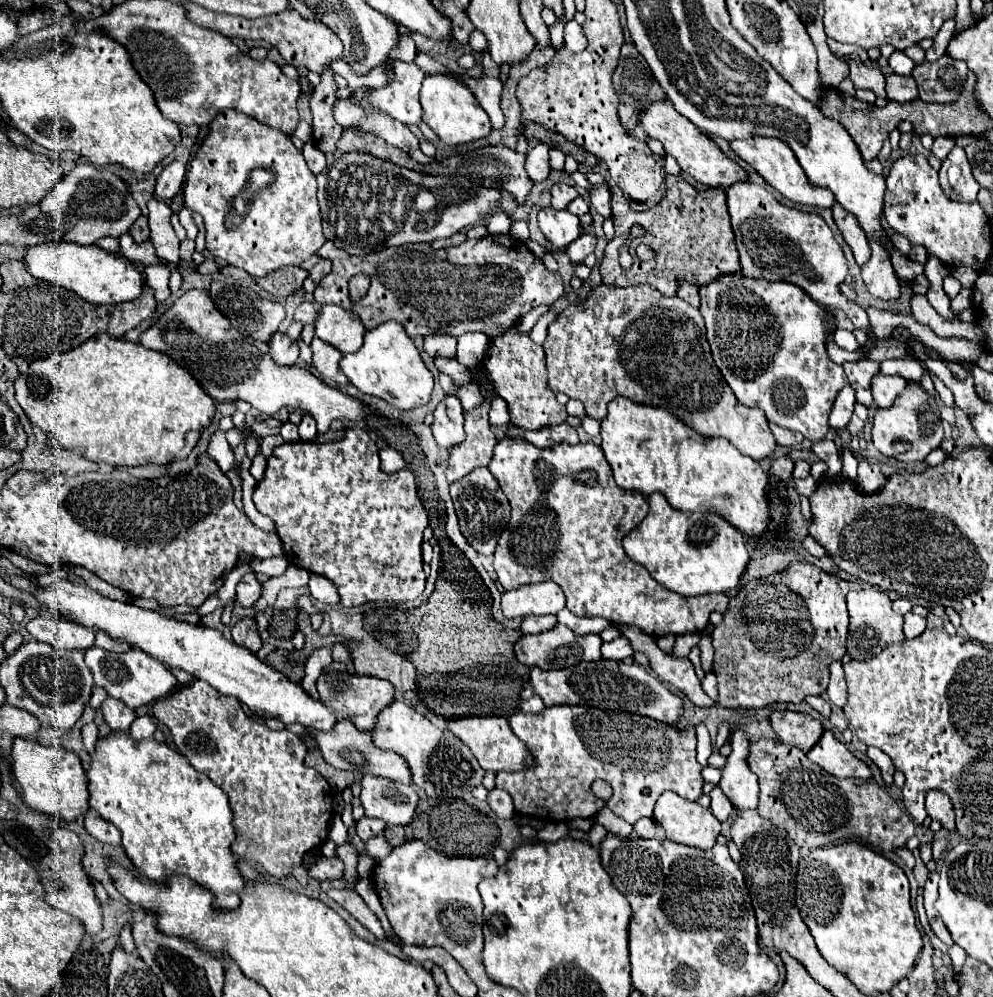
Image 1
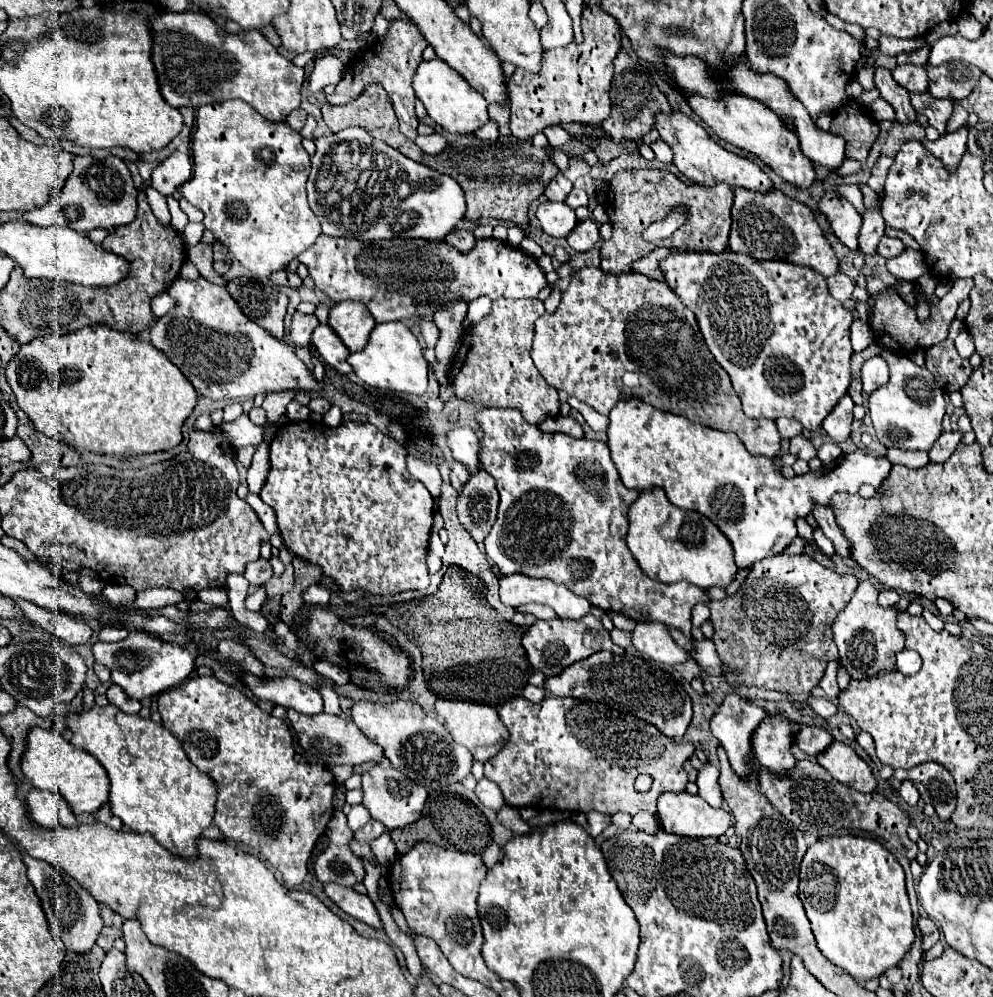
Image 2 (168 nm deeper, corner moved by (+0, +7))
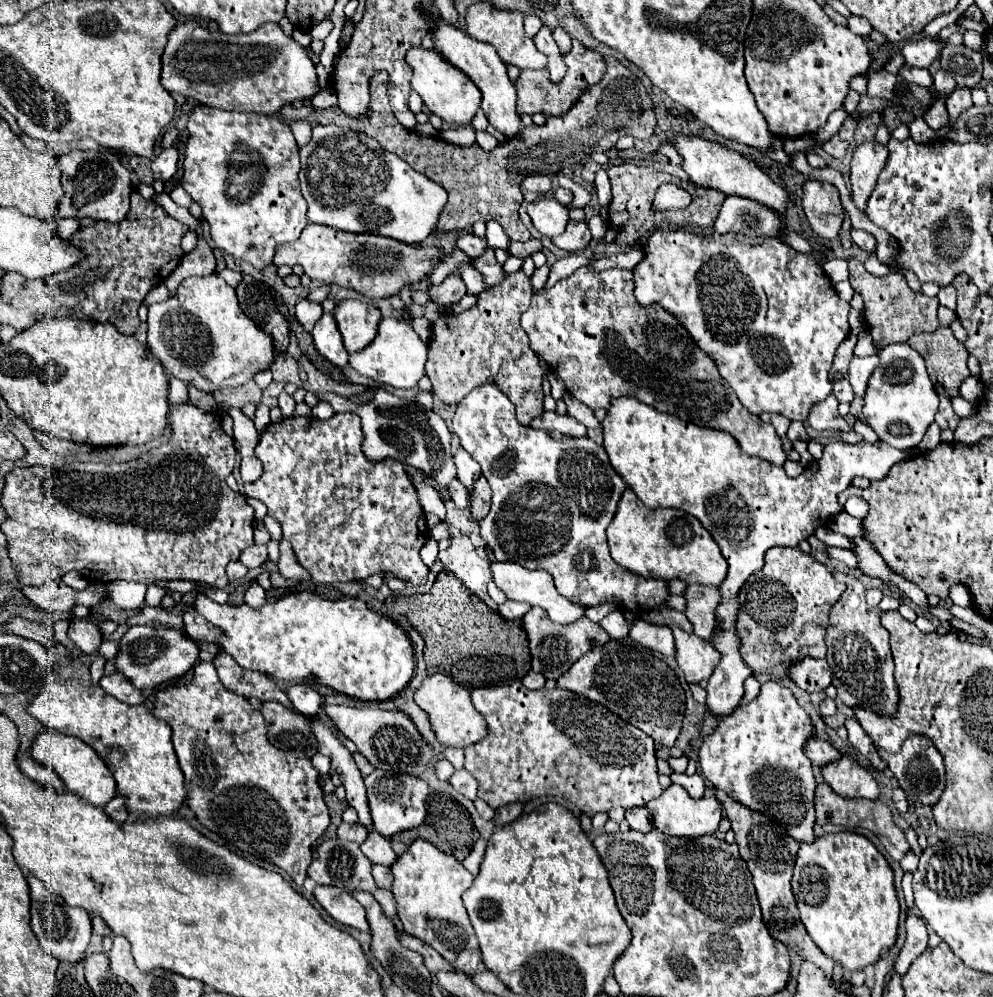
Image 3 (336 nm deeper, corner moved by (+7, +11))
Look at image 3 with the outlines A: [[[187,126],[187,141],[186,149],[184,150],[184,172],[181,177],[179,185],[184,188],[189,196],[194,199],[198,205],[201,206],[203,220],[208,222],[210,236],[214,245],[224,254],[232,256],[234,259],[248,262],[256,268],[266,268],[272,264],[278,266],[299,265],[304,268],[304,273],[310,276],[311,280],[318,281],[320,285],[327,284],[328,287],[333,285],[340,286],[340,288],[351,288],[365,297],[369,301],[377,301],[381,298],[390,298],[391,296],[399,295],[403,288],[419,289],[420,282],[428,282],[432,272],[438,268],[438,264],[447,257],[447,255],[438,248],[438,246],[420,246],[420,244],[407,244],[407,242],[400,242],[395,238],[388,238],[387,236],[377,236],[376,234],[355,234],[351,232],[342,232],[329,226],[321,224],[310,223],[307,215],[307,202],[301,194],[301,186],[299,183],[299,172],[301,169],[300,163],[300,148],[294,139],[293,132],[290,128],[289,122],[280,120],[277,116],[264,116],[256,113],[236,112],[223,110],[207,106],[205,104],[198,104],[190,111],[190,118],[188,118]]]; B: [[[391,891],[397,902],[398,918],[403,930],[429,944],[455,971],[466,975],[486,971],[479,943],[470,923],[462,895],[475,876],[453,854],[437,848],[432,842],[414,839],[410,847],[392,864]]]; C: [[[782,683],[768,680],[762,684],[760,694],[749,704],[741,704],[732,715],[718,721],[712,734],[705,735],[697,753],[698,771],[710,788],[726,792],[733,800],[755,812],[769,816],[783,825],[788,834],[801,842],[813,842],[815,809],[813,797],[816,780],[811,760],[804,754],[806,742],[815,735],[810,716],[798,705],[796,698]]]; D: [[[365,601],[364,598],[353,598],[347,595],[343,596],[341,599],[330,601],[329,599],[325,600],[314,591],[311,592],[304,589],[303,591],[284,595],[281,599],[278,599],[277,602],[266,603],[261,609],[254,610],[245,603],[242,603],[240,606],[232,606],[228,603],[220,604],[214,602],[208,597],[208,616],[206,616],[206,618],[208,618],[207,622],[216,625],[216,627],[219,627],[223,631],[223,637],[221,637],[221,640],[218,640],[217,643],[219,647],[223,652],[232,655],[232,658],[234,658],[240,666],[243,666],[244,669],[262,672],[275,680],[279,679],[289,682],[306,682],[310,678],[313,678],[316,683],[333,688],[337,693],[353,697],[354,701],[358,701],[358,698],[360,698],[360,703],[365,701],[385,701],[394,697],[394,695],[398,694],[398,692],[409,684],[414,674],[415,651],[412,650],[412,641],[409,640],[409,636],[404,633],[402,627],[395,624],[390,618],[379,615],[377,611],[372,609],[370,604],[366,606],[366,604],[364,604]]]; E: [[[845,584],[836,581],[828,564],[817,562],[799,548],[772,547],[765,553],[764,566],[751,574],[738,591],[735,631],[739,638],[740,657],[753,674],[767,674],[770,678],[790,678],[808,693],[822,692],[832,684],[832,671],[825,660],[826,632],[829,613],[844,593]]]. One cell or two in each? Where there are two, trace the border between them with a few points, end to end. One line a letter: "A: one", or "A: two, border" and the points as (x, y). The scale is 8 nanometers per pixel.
A: two, border (309, 222), (294, 242), (281, 243), (275, 249), (273, 263)
B: one
C: one
D: one
E: two, border (824, 659), (805, 657), (795, 662), (789, 669), (789, 677)

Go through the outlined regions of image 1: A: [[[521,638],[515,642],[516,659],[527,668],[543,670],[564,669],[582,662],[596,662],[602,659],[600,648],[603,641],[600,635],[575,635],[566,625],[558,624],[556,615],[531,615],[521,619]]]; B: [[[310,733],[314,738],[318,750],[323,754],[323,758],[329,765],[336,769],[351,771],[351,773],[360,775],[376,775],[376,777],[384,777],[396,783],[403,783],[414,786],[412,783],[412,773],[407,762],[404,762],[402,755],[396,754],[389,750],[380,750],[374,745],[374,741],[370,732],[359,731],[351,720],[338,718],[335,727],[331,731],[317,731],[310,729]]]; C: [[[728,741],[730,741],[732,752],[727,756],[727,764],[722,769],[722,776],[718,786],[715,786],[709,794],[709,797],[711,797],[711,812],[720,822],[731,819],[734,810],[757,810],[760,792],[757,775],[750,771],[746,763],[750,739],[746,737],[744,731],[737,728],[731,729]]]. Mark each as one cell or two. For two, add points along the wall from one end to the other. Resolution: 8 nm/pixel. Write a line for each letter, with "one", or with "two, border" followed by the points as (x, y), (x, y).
A: two, border (558, 624), (541, 632), (522, 634)
B: one
C: two, border (717, 786), (725, 797), (734, 809)

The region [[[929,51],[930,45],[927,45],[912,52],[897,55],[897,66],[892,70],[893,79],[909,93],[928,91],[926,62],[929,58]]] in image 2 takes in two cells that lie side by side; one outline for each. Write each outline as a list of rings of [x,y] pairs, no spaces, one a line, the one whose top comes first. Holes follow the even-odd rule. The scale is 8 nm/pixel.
[[[927,45],[923,48],[918,48],[912,52],[903,52],[897,55],[897,65],[926,65],[926,62],[929,58],[929,51],[930,45]]]
[[[902,65],[896,66],[892,70],[893,79],[902,88],[911,92],[924,92],[928,91],[928,73],[926,65]]]

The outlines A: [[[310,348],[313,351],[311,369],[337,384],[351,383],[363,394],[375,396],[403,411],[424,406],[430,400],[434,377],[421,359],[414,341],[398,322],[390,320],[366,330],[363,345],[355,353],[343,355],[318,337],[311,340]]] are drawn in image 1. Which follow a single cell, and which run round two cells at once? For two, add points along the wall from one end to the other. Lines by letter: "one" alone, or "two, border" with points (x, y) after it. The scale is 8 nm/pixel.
A: two, border (344, 355), (338, 364), (340, 370), (350, 382)

